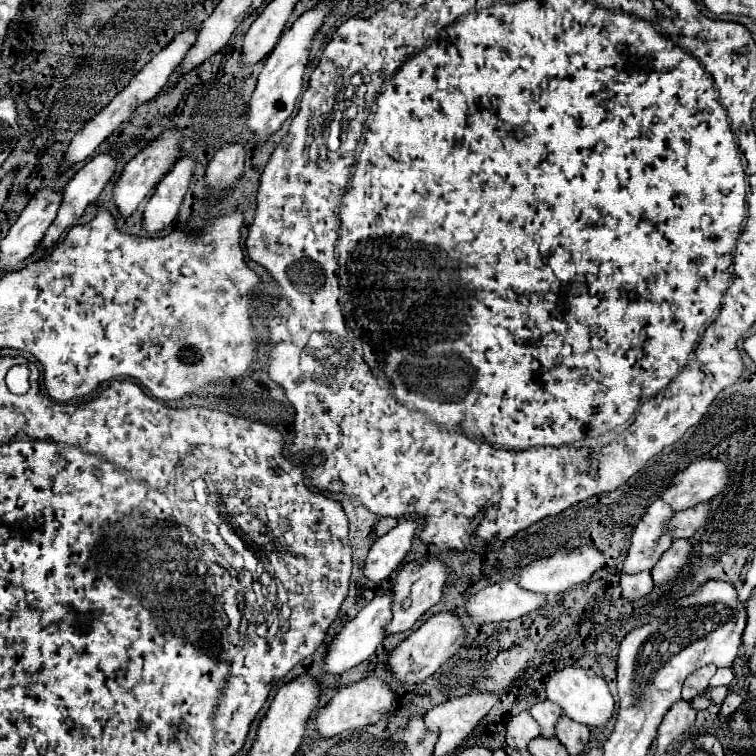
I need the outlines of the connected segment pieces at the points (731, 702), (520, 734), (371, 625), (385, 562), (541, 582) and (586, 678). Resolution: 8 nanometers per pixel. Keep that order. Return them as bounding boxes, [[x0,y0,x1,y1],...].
[[720,692,744,716],[506,712,540,750],[324,592,394,674],[364,520,418,580],[518,546,606,594],[546,668,614,728]]

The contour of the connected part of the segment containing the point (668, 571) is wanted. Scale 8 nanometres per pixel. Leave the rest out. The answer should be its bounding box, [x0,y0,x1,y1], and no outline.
[652,538,692,586]

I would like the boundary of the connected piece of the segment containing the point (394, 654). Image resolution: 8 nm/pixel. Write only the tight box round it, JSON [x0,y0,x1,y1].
[386,610,466,682]

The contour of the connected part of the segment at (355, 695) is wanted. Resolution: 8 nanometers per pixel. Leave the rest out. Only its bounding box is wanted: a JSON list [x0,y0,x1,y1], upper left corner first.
[316,678,396,736]

